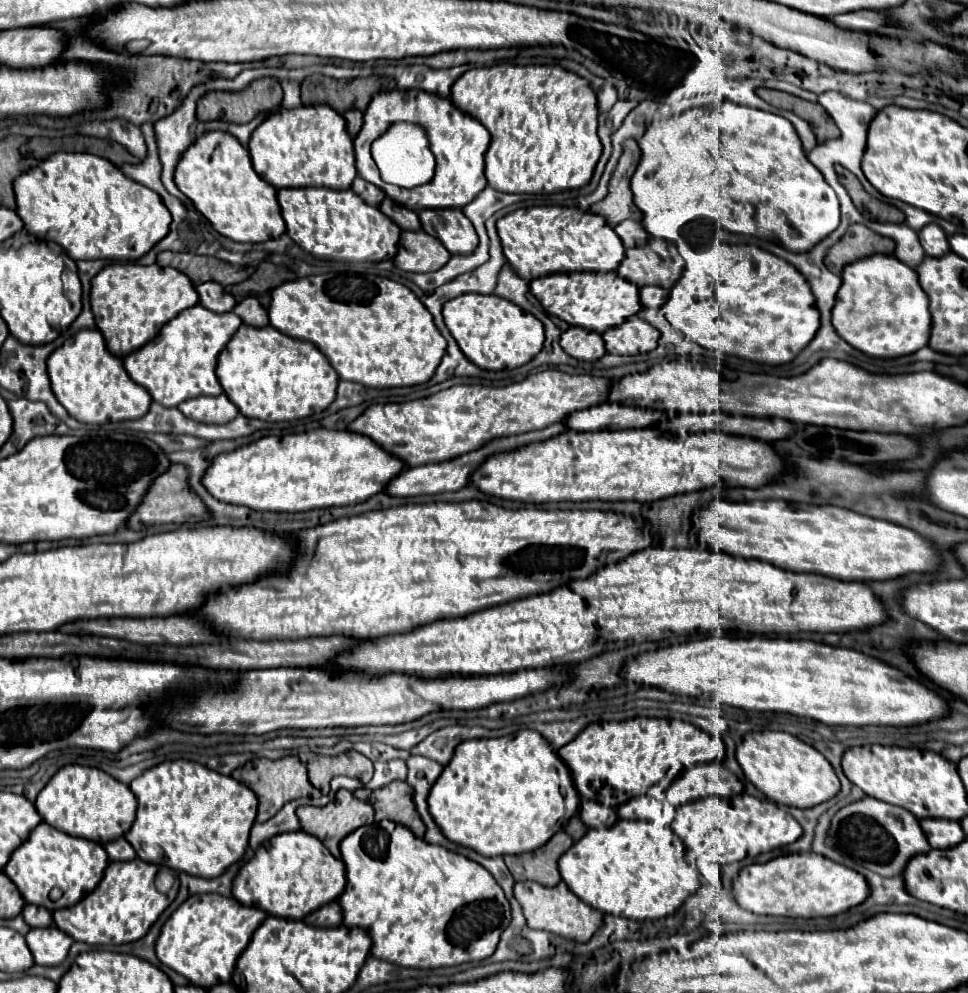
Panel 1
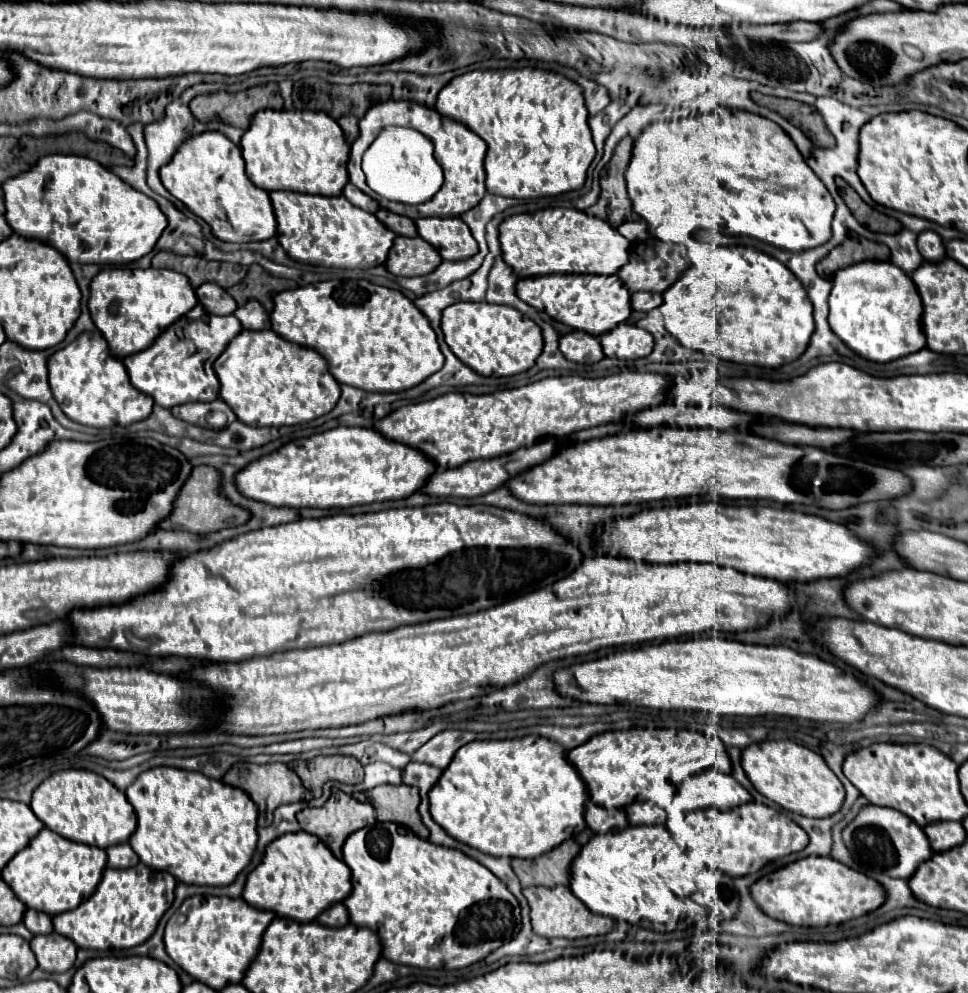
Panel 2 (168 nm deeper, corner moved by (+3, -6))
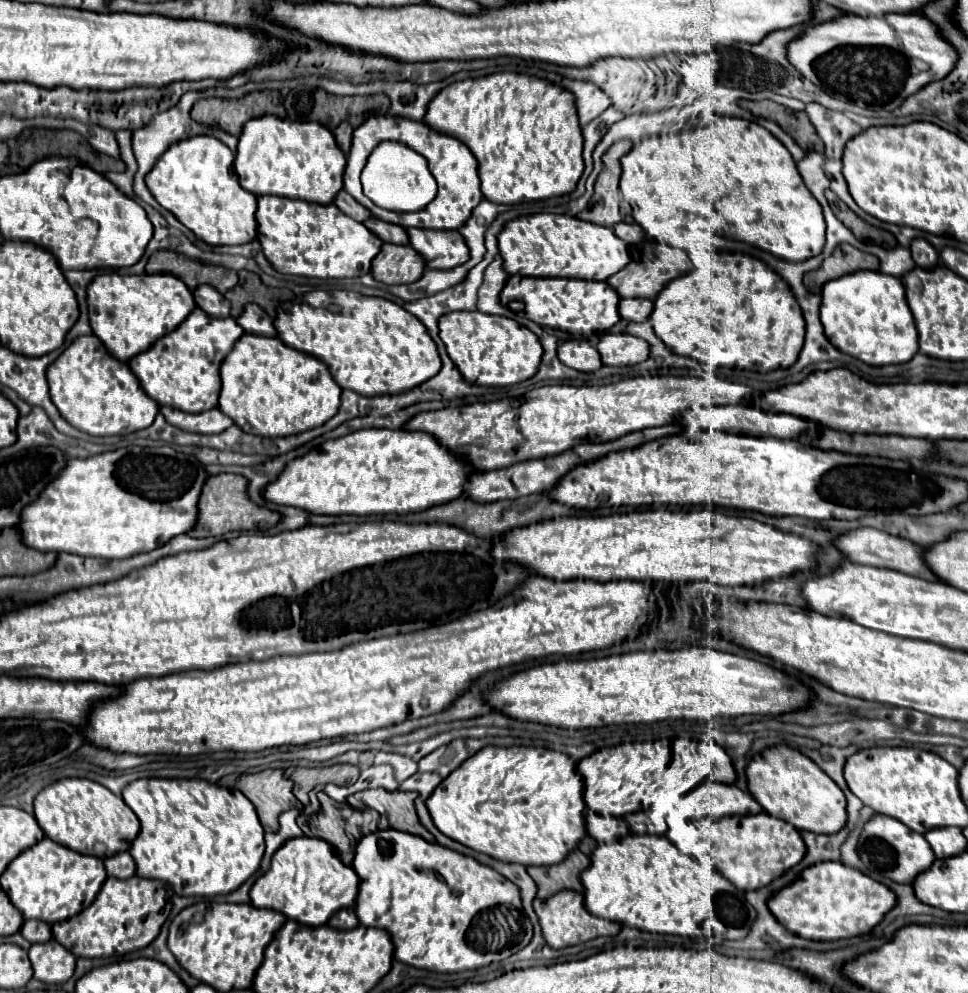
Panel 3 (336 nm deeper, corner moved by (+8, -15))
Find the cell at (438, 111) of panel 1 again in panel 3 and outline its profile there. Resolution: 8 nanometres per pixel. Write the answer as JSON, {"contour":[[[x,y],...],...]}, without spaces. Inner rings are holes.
{"contour":[[[371,116],[369,120],[365,120],[353,132],[353,146],[351,146],[351,152],[347,156],[347,168],[345,168],[345,174],[343,174],[343,182],[345,182],[345,190],[359,204],[363,204],[367,210],[371,210],[371,214],[375,214],[377,218],[381,218],[385,222],[399,224],[403,228],[417,226],[417,228],[435,228],[435,230],[457,230],[457,228],[461,228],[467,222],[467,218],[471,216],[471,210],[483,200],[483,194],[477,188],[477,184],[479,184],[479,178],[477,178],[477,160],[469,152],[469,148],[465,148],[465,144],[461,144],[457,138],[451,138],[449,135],[431,130],[423,122],[395,118],[395,116]],[[385,140],[393,140],[393,142],[405,144],[405,146],[409,146],[411,150],[415,150],[417,154],[421,154],[427,160],[429,172],[433,174],[433,178],[437,182],[437,196],[423,210],[409,212],[409,214],[383,210],[383,208],[375,206],[363,194],[361,180],[359,180],[359,176],[363,172],[363,166],[367,164],[367,158],[373,152],[373,148],[379,142],[385,142]]]}

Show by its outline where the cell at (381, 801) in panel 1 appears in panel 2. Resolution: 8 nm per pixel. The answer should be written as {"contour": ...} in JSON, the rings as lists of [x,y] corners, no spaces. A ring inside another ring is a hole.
{"contour":[[[380,785],[368,791],[370,803],[376,809],[378,821],[394,821],[410,827],[422,839],[428,839],[428,829],[418,813],[418,789],[408,785]]]}

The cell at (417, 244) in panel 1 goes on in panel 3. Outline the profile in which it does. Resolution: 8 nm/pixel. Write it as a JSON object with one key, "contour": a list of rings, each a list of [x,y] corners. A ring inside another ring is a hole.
{"contour":[[[383,244],[381,252],[371,262],[371,274],[383,284],[411,284],[419,280],[425,270],[425,262],[413,248]]]}

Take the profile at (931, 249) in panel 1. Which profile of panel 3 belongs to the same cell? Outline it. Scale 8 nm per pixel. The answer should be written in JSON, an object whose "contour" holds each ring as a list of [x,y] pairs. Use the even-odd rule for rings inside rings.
{"contour":[[[915,238],[909,250],[919,268],[935,268],[939,264],[939,252],[925,238]]]}

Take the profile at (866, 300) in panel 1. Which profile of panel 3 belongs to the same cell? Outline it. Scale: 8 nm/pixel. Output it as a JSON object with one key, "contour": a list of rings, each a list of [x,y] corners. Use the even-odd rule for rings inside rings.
{"contour":[[[853,272],[827,282],[823,286],[821,324],[835,348],[871,366],[909,362],[919,350],[915,322],[905,304],[905,288],[899,278],[883,272]]]}

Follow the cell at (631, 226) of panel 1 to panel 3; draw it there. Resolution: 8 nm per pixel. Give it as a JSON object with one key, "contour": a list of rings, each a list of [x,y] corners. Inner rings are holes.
{"contour":[[[619,222],[619,224],[613,226],[613,230],[615,230],[615,234],[617,234],[623,242],[627,242],[627,244],[639,244],[639,242],[645,238],[645,232],[643,232],[643,228],[641,228],[639,224]]]}

